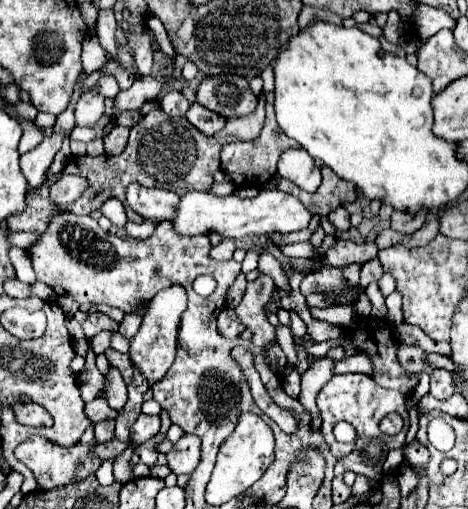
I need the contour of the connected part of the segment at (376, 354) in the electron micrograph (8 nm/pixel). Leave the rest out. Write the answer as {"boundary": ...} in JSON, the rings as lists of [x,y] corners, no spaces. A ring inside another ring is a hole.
{"boundary":[[[356,316],[354,322],[348,324],[348,332],[344,334],[346,336],[346,344],[344,344],[344,354],[346,358],[354,356],[354,350],[358,354],[366,354],[370,360],[372,360],[372,366],[374,366],[374,372],[372,372],[372,378],[378,386],[382,388],[390,388],[390,390],[398,390],[402,394],[410,394],[414,392],[414,388],[418,386],[418,380],[420,376],[418,374],[412,374],[412,372],[406,372],[400,362],[398,362],[398,346],[400,346],[400,340],[396,336],[396,330],[388,324],[388,322],[378,322],[378,320],[372,320],[372,318],[366,318],[366,316]]]}

